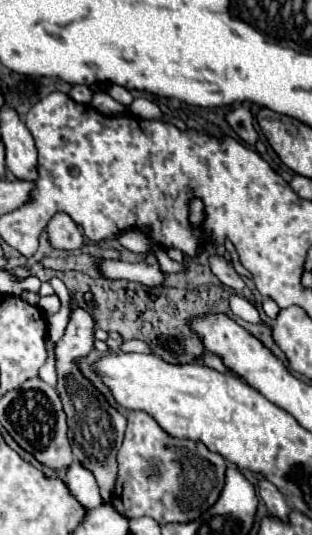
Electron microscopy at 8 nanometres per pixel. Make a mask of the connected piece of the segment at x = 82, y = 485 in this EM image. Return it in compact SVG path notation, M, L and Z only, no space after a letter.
M73 462L67 468L65 484L69 486L69 492L75 494L75 498L87 498L87 510L93 510L103 504L93 472L83 468L79 462Z

